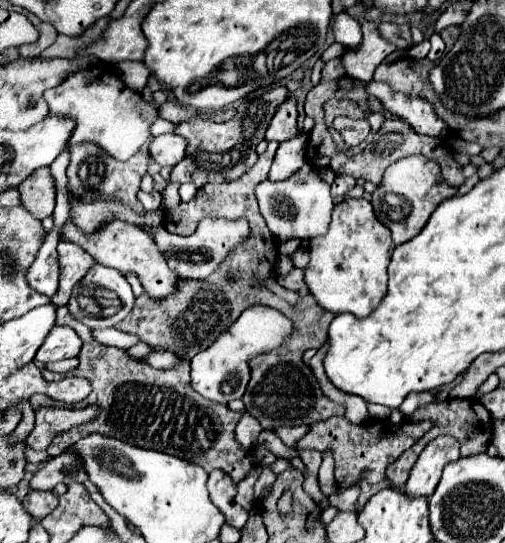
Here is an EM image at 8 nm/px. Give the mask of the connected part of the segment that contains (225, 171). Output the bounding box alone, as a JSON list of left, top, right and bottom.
[170,87,288,187]

